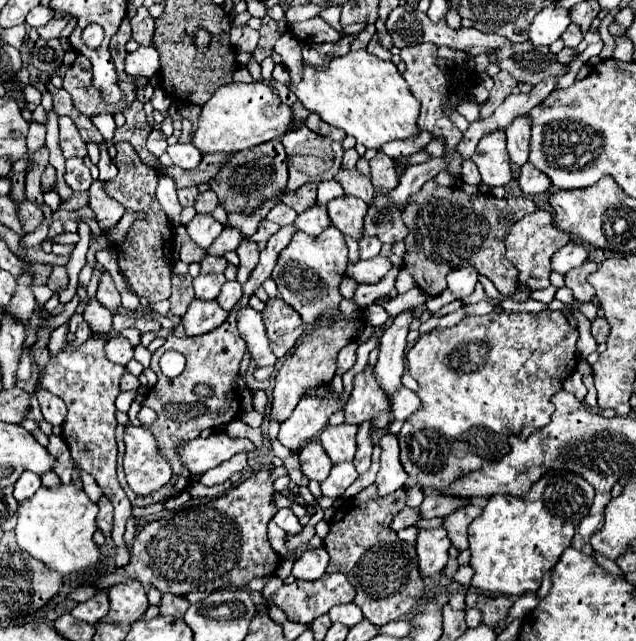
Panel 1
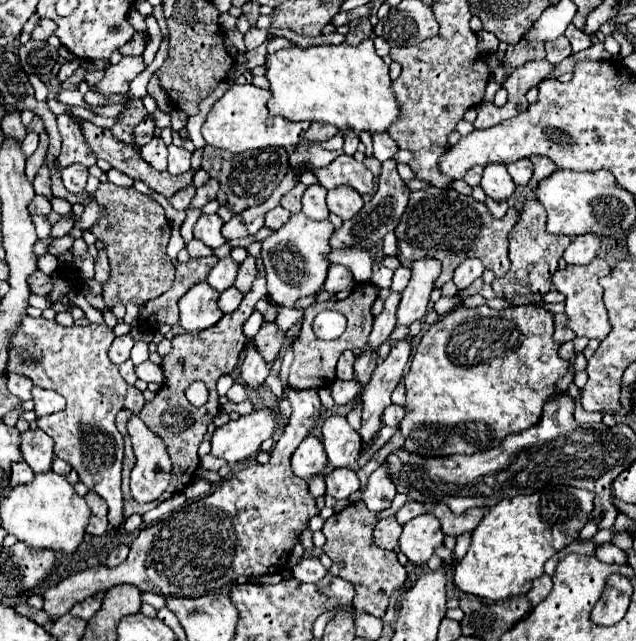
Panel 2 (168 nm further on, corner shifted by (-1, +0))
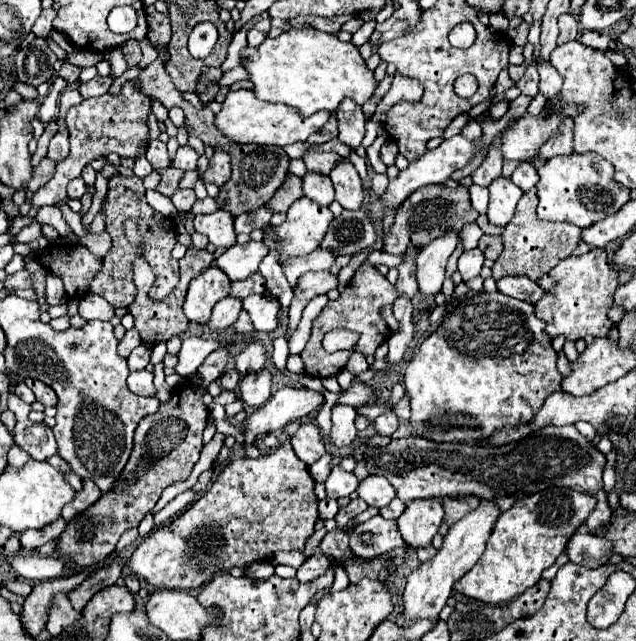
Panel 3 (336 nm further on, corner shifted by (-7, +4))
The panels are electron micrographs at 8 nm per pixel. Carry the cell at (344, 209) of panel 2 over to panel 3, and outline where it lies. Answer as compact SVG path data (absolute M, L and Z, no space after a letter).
M342 158L330 172L334 190L336 190L336 200L340 202L342 208L346 210L358 210L364 200L364 190L362 190L362 180L352 166L348 158Z

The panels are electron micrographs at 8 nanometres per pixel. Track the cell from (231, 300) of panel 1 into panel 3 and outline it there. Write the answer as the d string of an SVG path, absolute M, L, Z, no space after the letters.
M226 296L224 300L220 300L220 302L214 306L214 310L212 310L212 320L208 322L208 328L214 330L214 332L224 330L224 328L230 328L230 326L236 322L240 310L242 310L242 302L232 300L230 296Z

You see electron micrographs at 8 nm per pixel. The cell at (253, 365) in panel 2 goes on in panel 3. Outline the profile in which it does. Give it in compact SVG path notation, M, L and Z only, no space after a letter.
M262 368L260 372L252 372L252 376L244 376L244 380L240 380L240 400L250 408L260 408L270 398L270 388L272 376L266 368Z

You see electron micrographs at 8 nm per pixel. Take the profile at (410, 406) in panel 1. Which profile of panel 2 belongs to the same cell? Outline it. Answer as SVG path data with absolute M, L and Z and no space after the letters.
M390 404L390 406L384 410L382 424L386 424L386 426L398 426L398 422L400 422L404 416L406 416L406 406Z

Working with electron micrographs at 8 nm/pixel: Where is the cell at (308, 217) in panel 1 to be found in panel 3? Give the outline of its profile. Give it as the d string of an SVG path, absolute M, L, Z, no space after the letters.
M306 172L306 176L302 178L302 188L304 196L318 202L320 206L328 206L334 200L334 188L330 176L318 172Z

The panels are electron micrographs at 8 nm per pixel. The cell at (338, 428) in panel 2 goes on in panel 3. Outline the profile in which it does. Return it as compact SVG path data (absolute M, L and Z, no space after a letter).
M334 406L332 408L330 440L336 446L348 446L356 438L354 418L356 418L356 410L352 406Z

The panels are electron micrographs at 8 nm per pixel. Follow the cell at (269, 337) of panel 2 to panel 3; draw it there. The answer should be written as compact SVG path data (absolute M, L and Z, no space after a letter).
M262 342L246 344L246 348L236 356L236 370L240 372L240 376L250 374L250 370L258 372L264 368L264 364L266 364L266 348L262 346Z

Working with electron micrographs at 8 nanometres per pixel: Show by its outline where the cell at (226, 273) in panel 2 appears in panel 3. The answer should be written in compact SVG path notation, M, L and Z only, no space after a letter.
M246 242L246 244L236 244L232 248L228 248L222 256L216 258L216 264L220 270L226 272L226 276L234 282L234 280L244 280L250 274L254 274L258 270L258 264L262 262L262 258L268 254L270 250L266 248L266 244L260 242Z

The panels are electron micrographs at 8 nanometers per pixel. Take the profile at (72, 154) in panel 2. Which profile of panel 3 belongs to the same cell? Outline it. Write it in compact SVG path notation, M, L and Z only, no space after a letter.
M136 80L126 82L120 96L104 94L98 98L88 98L88 100L80 102L78 106L72 106L66 114L66 126L68 126L68 134L70 134L70 154L56 164L56 174L52 176L52 180L48 184L44 184L44 188L34 192L32 206L42 208L46 204L62 202L66 198L68 182L78 178L82 168L90 160L102 158L106 152L116 152L118 156L136 158L138 150L146 148L148 112L150 112L150 98L140 92Z

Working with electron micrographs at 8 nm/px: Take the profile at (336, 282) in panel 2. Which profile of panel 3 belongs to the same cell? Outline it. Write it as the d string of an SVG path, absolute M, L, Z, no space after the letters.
M328 270L322 272L306 272L298 278L296 288L294 288L294 298L288 310L290 316L290 324L288 324L288 338L292 336L292 332L296 330L300 318L302 318L302 310L306 308L306 304L318 296L318 294L326 294L328 290L336 288L338 284L338 276L332 276Z

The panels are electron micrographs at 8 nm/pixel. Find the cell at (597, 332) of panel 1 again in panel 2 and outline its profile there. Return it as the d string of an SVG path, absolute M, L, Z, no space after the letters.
M594 258L590 264L586 266L568 266L566 270L558 270L552 276L552 284L558 292L562 292L566 296L566 316L568 316L568 328L576 332L576 336L586 336L586 338L596 338L596 340L604 340L610 332L610 322L608 322L608 312L604 308L602 302L602 286L600 286L600 278L610 274L610 266L600 260Z

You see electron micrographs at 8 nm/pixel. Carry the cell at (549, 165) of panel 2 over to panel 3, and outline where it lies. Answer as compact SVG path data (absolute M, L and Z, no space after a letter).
M564 118L560 122L560 128L556 130L556 134L552 138L548 138L548 142L540 148L538 156L542 160L548 160L552 156L560 156L560 154L572 154L572 138L574 138L574 120L572 118Z

